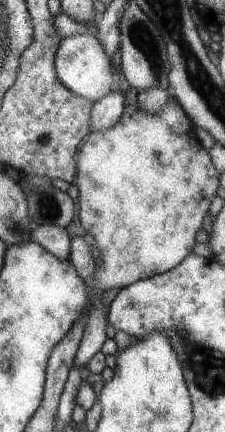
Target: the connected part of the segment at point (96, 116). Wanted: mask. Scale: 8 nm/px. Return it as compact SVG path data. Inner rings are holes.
M116 88L96 101L91 108L90 131L100 132L110 130L123 115L125 97Z

